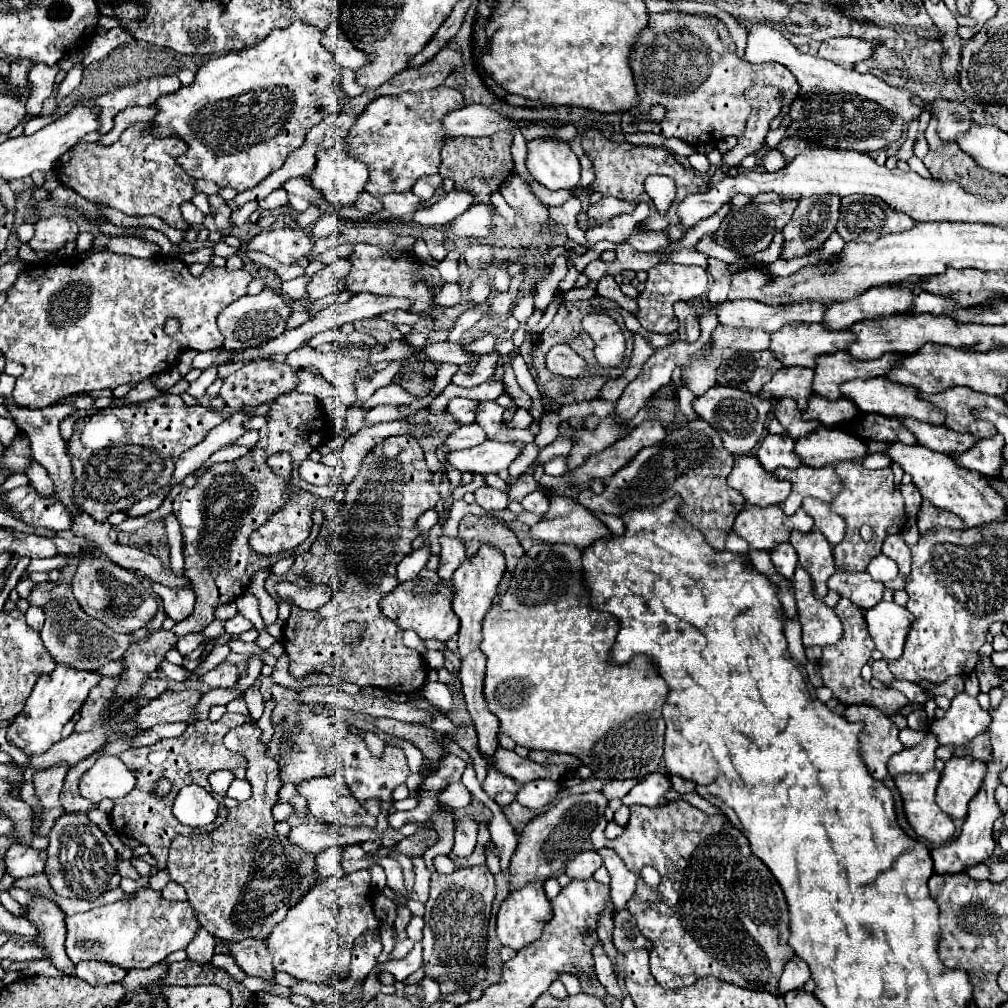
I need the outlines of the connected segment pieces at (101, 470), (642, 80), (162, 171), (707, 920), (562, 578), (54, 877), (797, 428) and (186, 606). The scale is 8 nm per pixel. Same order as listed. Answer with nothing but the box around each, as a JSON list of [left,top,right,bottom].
[[68,394,222,522],[622,12,798,146],[56,122,196,230],[608,800,794,994],[480,542,668,778],[44,814,120,902],[774,398,820,440],[152,582,194,622]]

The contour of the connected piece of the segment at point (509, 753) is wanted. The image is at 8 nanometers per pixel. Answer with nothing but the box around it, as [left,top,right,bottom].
[488,746,568,784]

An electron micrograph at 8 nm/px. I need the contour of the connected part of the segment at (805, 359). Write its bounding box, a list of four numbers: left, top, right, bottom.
[768,322,854,368]

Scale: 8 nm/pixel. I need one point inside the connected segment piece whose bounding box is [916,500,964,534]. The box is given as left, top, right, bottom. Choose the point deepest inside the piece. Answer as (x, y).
(929, 516)

